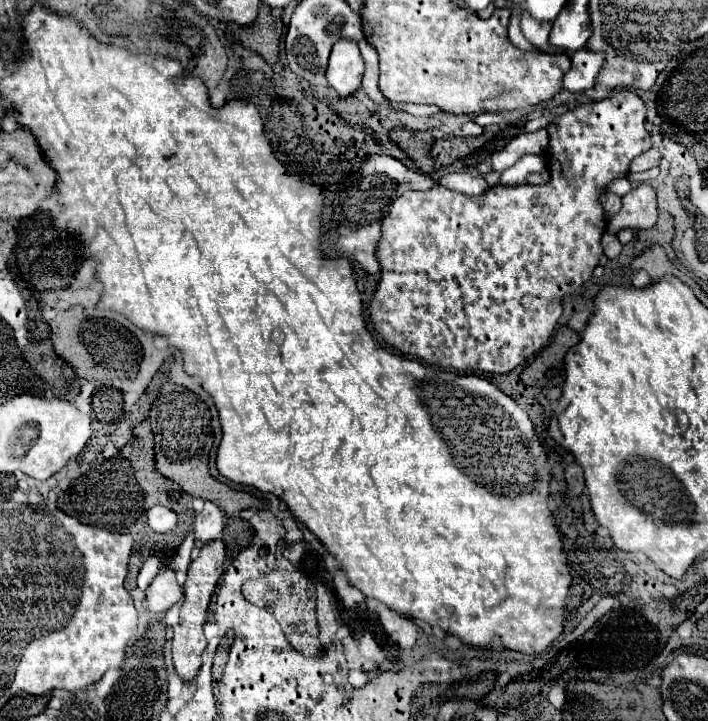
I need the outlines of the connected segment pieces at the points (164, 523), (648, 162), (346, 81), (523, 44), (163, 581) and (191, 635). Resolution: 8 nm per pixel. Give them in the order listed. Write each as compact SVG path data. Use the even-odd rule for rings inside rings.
M163 507L163 509L151 509L149 511L149 527L157 533L165 533L165 531L171 531L173 527L177 525L177 515Z
M649 149L647 153L643 153L643 155L639 155L639 157L635 157L635 159L631 161L631 169L629 169L629 171L647 171L647 169L651 169L651 167L657 167L659 161L661 161L659 151Z
M339 39L333 45L329 67L327 67L327 81L337 91L339 97L349 97L361 87L361 77L365 73L365 63L359 53L357 41Z
M513 11L513 17L511 17L511 23L509 23L509 39L511 39L511 43L515 43L519 49L525 49L525 51L537 51L537 47L533 47L533 43L529 43L525 37L523 37L523 33L521 33L521 29L519 29L519 19L521 19L521 13L517 13L517 11Z
M159 571L153 583L147 587L147 603L149 607L163 607L163 611L179 603L183 591L175 579L173 571ZM169 603L169 605L167 605Z
M183 599L179 609L179 625L173 627L173 663L179 677L189 683L201 669L201 653L207 647L203 623L209 605L189 605Z

